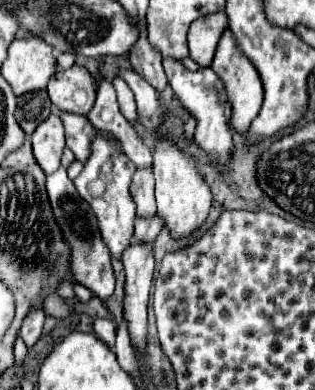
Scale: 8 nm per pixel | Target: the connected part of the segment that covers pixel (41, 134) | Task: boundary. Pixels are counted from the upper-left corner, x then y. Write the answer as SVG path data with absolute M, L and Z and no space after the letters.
M50 115L36 131L32 133L34 159L46 175L52 175L60 167L60 157L64 149L64 127L58 115Z

